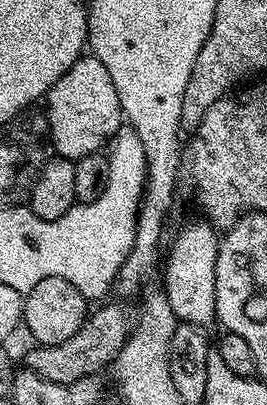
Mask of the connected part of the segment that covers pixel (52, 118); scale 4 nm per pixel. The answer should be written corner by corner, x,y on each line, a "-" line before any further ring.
93,54
83,55
71,66
59,80
51,86
44,97
44,111
50,122
49,143
58,147
57,155
62,158
77,158
86,156
92,150
102,150
107,147
113,137
116,126
123,123
120,98
116,98
116,86
112,86
112,77
104,70
104,62
97,60

